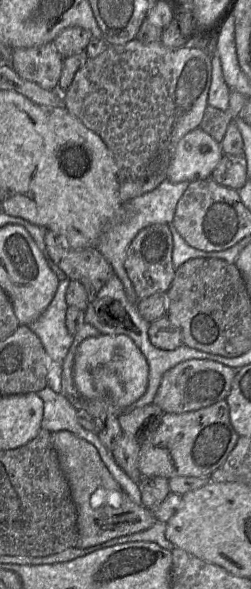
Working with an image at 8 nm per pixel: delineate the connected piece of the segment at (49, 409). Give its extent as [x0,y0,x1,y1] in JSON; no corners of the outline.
[37,385,113,457]

